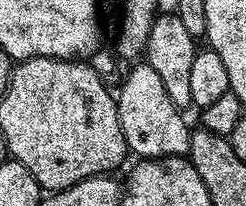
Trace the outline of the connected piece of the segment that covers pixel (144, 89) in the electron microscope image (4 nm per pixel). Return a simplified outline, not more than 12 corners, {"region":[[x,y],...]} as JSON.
{"region":[[134,66],[116,90],[126,149],[189,155],[191,127],[156,71]]}

